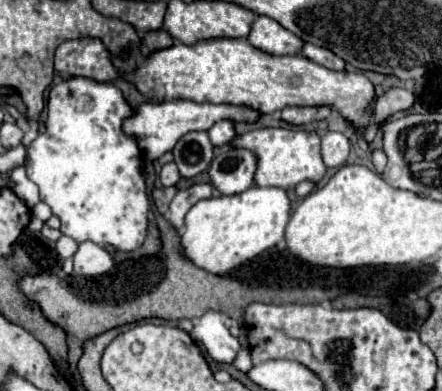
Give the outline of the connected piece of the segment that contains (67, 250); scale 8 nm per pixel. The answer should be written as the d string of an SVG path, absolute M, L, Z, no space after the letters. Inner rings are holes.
M62 235L62 237L56 241L56 251L58 251L58 255L60 255L62 259L72 257L72 255L76 253L76 249L78 249L78 243L76 243L72 237Z

